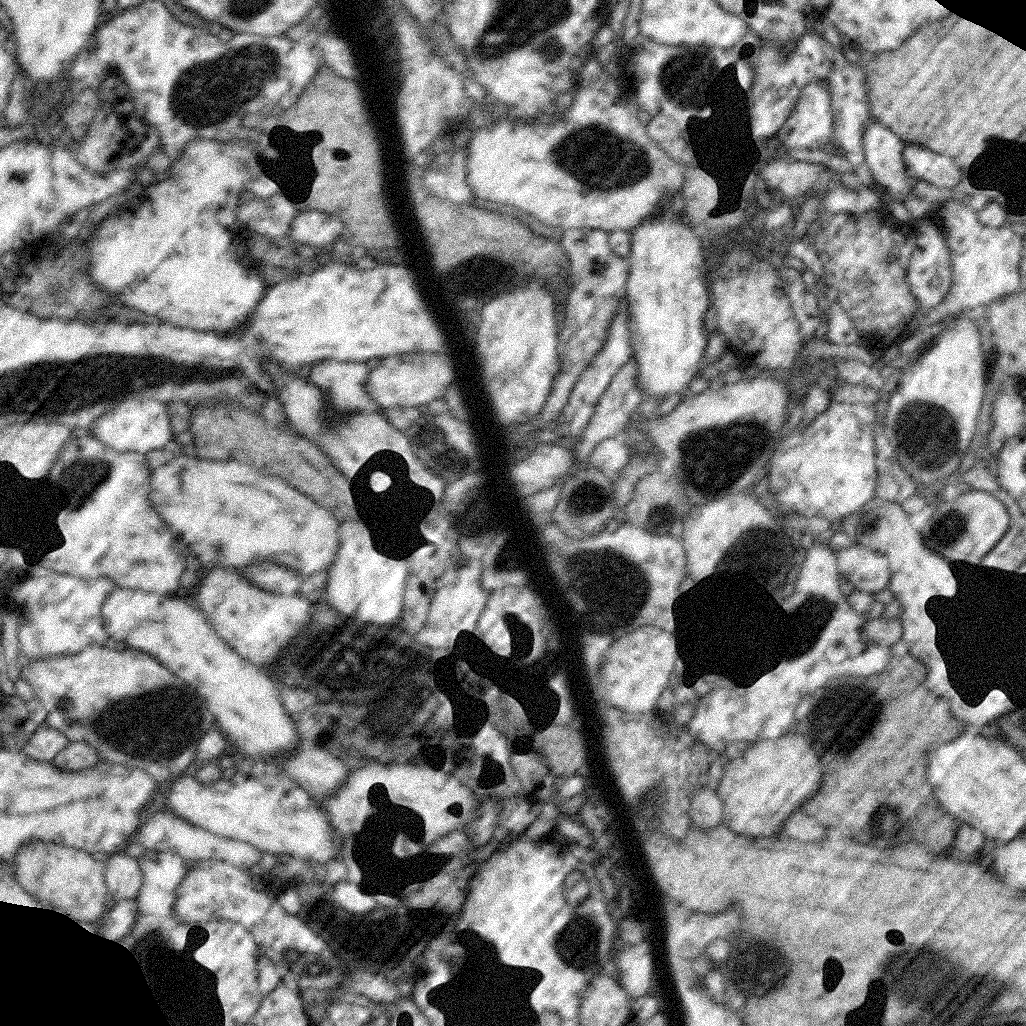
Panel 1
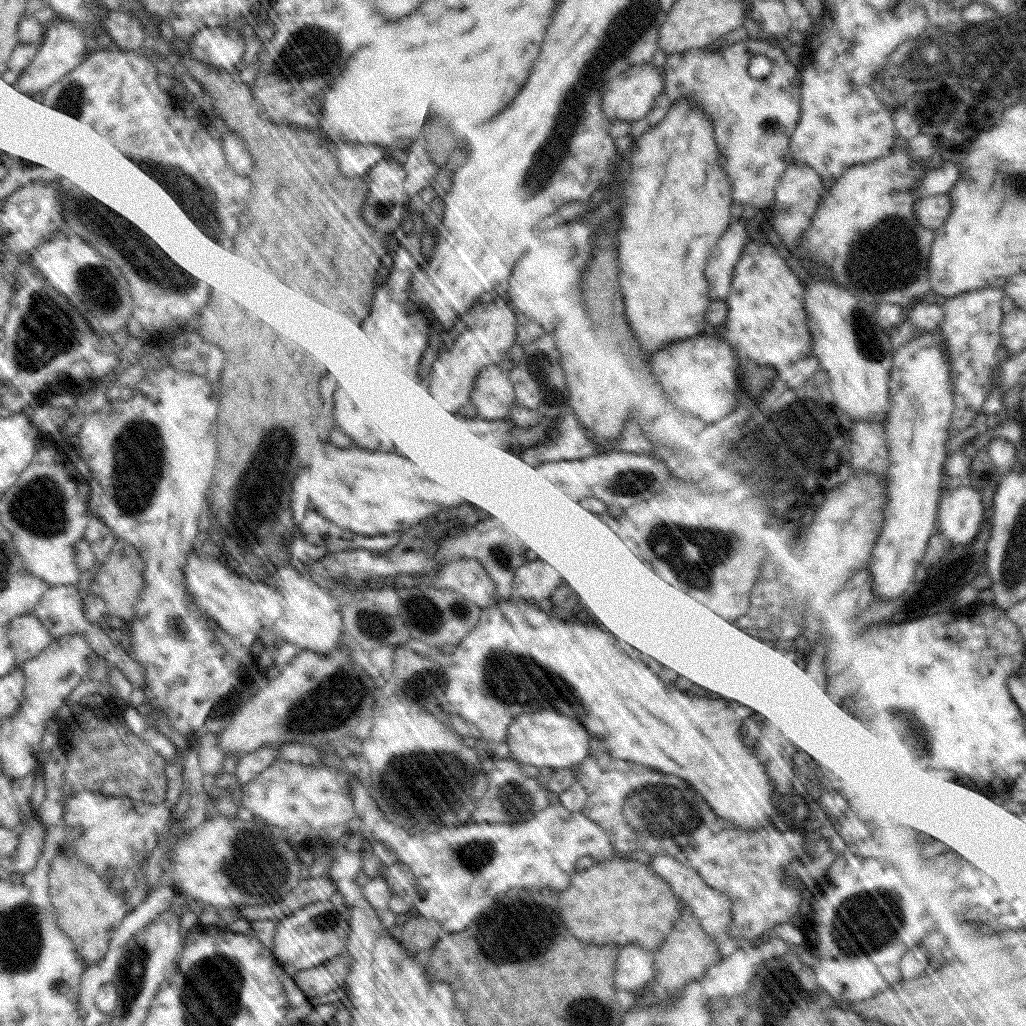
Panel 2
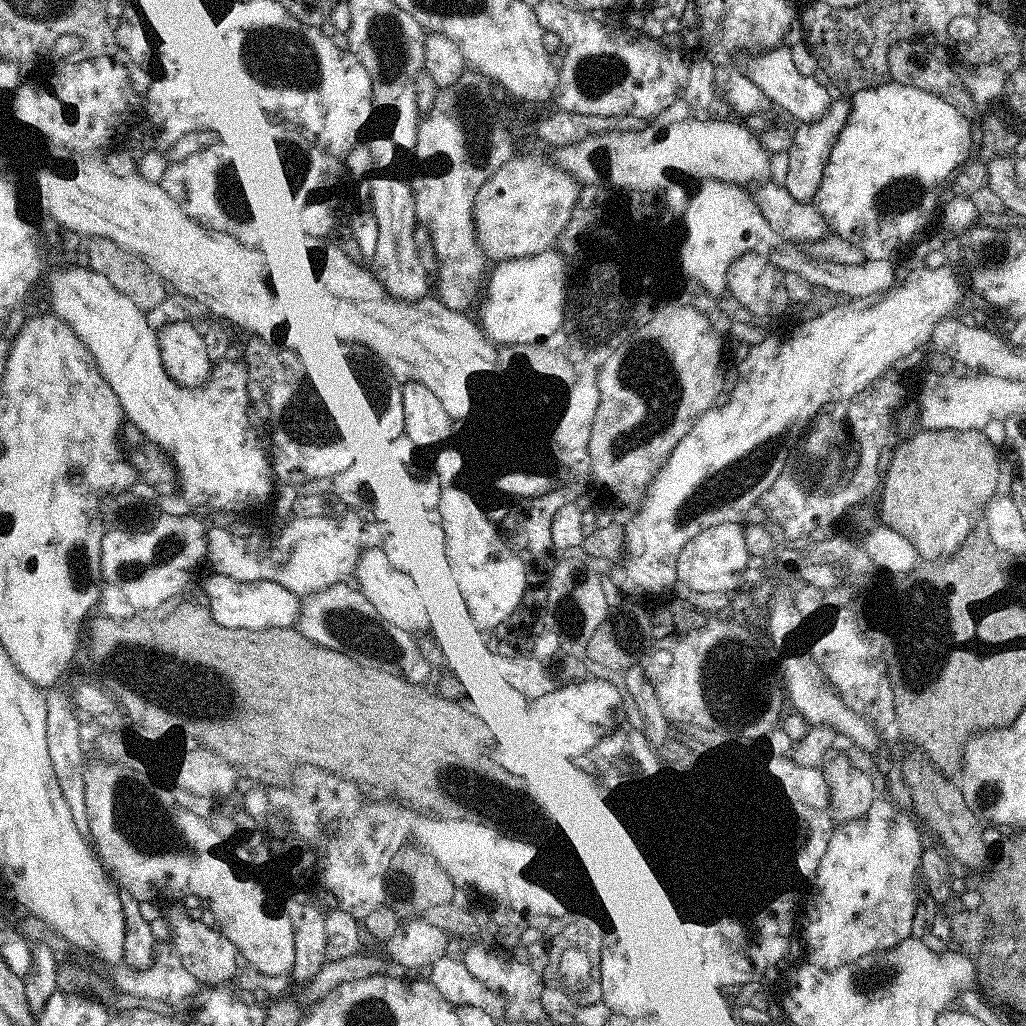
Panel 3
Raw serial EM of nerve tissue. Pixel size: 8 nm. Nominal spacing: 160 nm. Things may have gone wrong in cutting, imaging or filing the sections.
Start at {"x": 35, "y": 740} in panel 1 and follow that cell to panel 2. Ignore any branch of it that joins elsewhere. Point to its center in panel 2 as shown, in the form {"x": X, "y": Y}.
{"x": 938, "y": 182}

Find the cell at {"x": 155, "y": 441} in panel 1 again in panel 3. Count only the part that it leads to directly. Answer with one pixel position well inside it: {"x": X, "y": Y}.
{"x": 183, "y": 355}

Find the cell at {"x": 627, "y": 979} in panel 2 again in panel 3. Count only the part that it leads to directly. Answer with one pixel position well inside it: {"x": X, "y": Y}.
{"x": 1004, "y": 521}

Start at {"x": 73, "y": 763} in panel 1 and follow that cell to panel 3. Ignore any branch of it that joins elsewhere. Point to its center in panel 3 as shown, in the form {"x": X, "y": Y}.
{"x": 444, "y": 61}

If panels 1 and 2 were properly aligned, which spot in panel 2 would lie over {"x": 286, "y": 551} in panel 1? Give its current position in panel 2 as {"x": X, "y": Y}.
{"x": 684, "y": 277}

